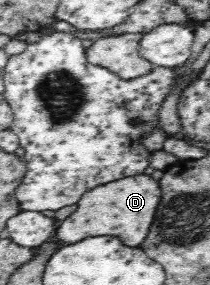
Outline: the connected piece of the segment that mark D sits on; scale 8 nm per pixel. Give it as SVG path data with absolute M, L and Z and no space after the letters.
M146 173L134 178L116 180L106 186L98 186L86 192L86 196L82 196L76 204L76 210L70 214L70 218L58 224L55 238L63 244L68 244L80 242L88 236L120 236L124 244L138 246L150 232L160 200L162 200L160 182L156 182Z

